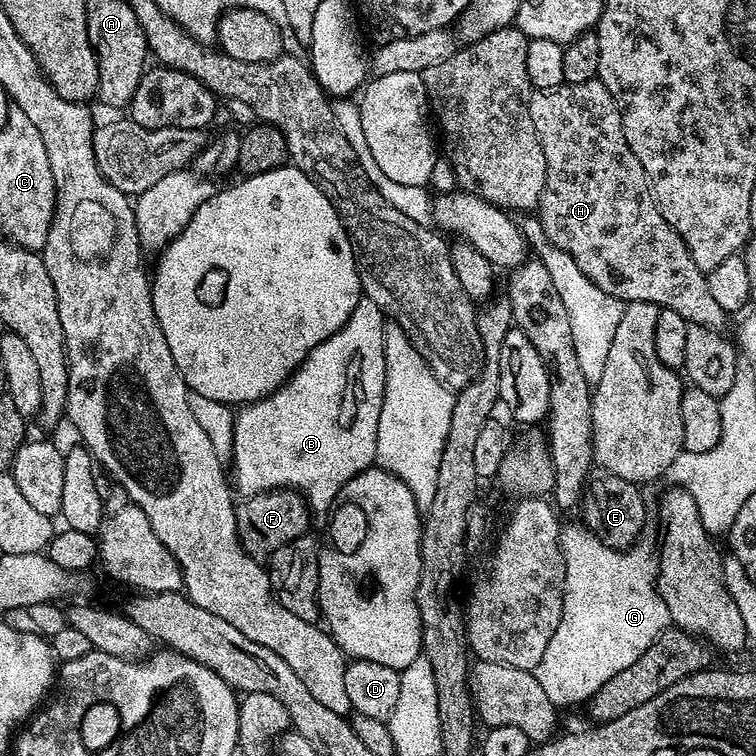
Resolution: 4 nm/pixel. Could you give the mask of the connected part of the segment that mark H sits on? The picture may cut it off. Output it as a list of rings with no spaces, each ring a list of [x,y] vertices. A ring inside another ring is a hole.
[[[599,78],[577,84],[562,83],[556,88],[535,89],[528,100],[528,105],[530,106],[530,118],[534,118],[534,130],[538,130],[538,138],[542,142],[542,154],[546,154],[546,186],[542,190],[542,198],[538,205],[540,228],[544,231],[543,239],[566,250],[566,254],[570,254],[570,258],[574,258],[574,262],[578,262],[578,268],[590,278],[590,282],[594,282],[594,286],[598,286],[598,290],[606,290],[606,294],[610,294],[622,302],[629,300],[650,302],[657,304],[661,309],[674,310],[674,314],[682,314],[682,318],[689,325],[697,324],[717,330],[723,329],[725,327],[723,324],[730,320],[729,313],[724,312],[722,306],[718,306],[718,301],[710,295],[707,275],[698,266],[694,266],[694,258],[690,258],[690,250],[686,246],[686,242],[682,242],[682,238],[672,229],[670,222],[666,222],[666,218],[662,218],[656,200],[652,197],[652,187],[648,185],[648,176],[642,170],[642,162],[638,162],[634,150],[630,150],[630,146],[626,142],[620,111],[610,90],[606,90],[606,86]]]

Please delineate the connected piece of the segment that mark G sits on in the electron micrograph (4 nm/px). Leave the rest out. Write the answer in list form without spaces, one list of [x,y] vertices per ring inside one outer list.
[[[565,523],[560,529],[560,549],[562,550],[562,558],[566,566],[562,618],[558,622],[558,630],[554,630],[554,638],[550,638],[550,642],[546,646],[546,654],[542,654],[542,662],[538,662],[538,666],[534,669],[536,677],[538,678],[538,683],[542,685],[542,690],[546,690],[546,698],[550,698],[550,702],[557,706],[574,704],[578,700],[584,700],[584,702],[591,701],[592,695],[594,695],[606,681],[610,678],[614,678],[614,674],[626,670],[626,666],[638,662],[640,655],[642,655],[643,652],[670,626],[666,602],[662,602],[662,598],[656,590],[656,574],[658,571],[657,553],[655,551],[648,552],[647,546],[640,543],[629,547],[627,550],[611,548],[601,542],[593,532],[589,532],[587,528],[581,526],[579,523],[576,524]]]

